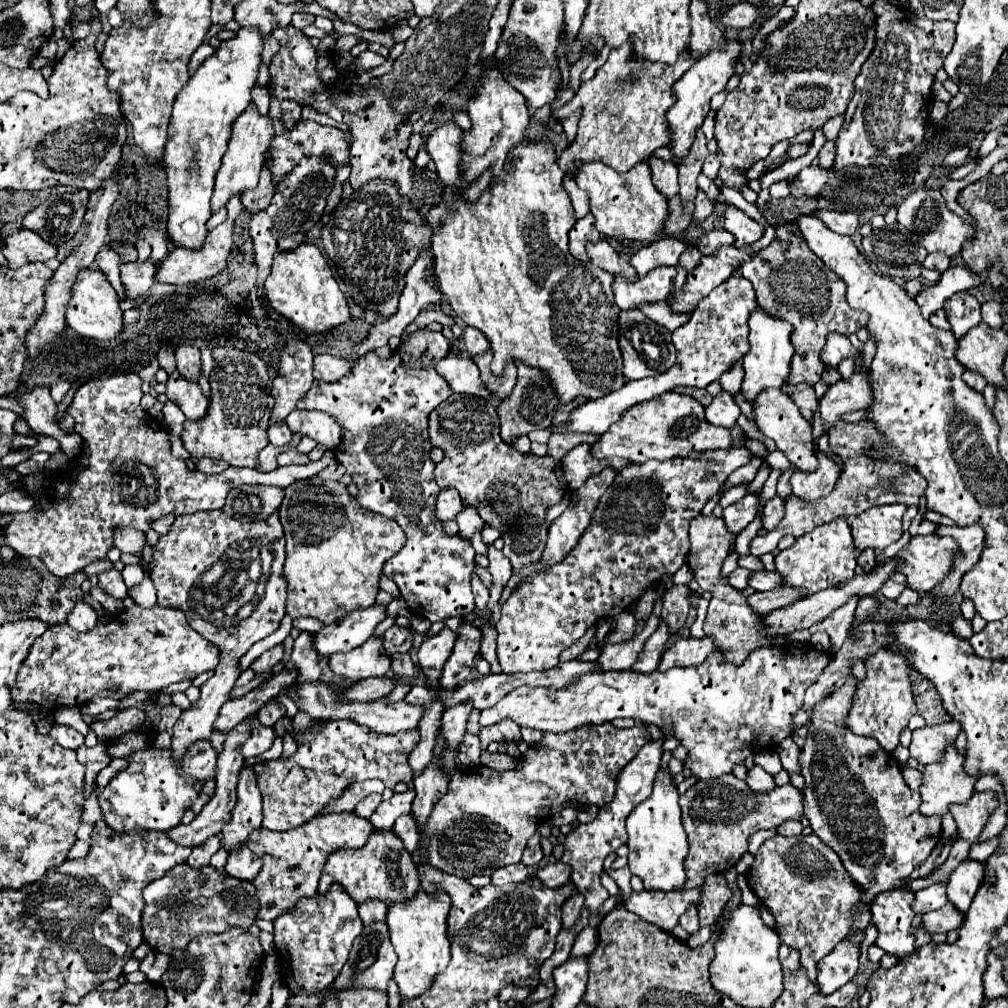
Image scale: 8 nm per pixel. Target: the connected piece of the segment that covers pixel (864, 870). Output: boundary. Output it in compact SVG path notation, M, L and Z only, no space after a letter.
M848 676L848 680L838 690L834 690L812 708L806 744L800 750L798 762L800 774L804 776L804 816L810 822L812 834L816 834L830 848L834 848L848 876L852 876L852 882L860 888L860 892L864 892L864 904L870 904L876 894L900 886L914 868L926 862L934 846L940 842L942 828L940 816L920 814L920 792L914 792L906 786L906 782L902 780L900 764L892 760L890 754L884 752L880 744L876 744L876 740L868 740L848 732L844 718L850 712L854 690L856 680L854 676Z

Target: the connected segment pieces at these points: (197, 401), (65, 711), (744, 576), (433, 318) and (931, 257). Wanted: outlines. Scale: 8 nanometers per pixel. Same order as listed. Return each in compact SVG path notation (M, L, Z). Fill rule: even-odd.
M172 372L166 382L168 400L176 402L188 420L200 420L206 414L208 398L202 394L202 388L194 380L184 380L180 372Z
M80 706L74 708L62 707L54 711L54 719L56 724L69 725L82 735L86 736L88 731L88 725L83 721L81 717L83 714L80 710Z
M736 568L730 576L728 576L728 584L732 586L732 588L736 588L736 590L742 590L742 588L746 588L748 586L748 570L744 570L744 568Z
M432 309L422 310L422 312L420 312L420 314L417 316L414 322L409 324L404 329L401 336L401 344L403 344L405 340L408 339L409 336L412 335L416 330L425 327L432 322L437 322L443 326L449 327L455 324L453 317L445 315L440 310Z
M936 252L936 254L928 254L928 256L926 256L926 260L924 260L924 268L944 272L944 270L950 266L950 262L952 262L952 260L950 260L948 256L944 256L944 254Z

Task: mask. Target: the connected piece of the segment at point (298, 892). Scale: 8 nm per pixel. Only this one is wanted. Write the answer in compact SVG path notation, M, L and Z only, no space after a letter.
M332 812L332 814L318 814L308 824L300 828L292 828L286 832L270 832L260 828L248 836L246 846L262 858L264 866L262 872L256 876L256 896L260 902L258 918L276 920L288 908L292 908L304 896L316 896L318 892L318 878L324 868L326 858L340 850L340 848L362 848L368 836L374 832L372 824L354 812Z

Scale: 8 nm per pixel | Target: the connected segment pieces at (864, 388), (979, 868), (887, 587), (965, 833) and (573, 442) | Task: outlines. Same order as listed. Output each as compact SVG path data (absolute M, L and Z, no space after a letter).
M852 374L848 380L838 380L828 386L826 394L818 400L816 416L812 418L812 438L818 440L828 432L844 412L868 408L872 404L872 388L868 374Z
M964 860L948 880L948 902L960 912L968 912L972 904L972 896L976 896L976 888L980 888L980 876L984 876L984 866L976 860Z
M894 572L880 588L880 592L890 598L890 600L896 600L900 596L900 592L906 588L906 578L900 574L900 572Z
M974 792L968 804L952 804L948 810L958 824L958 834L970 842L978 842L982 826L988 822L996 804L994 792Z
M563 433L552 434L548 440L547 455L560 462L572 448L581 443L594 444L600 436L596 434Z

